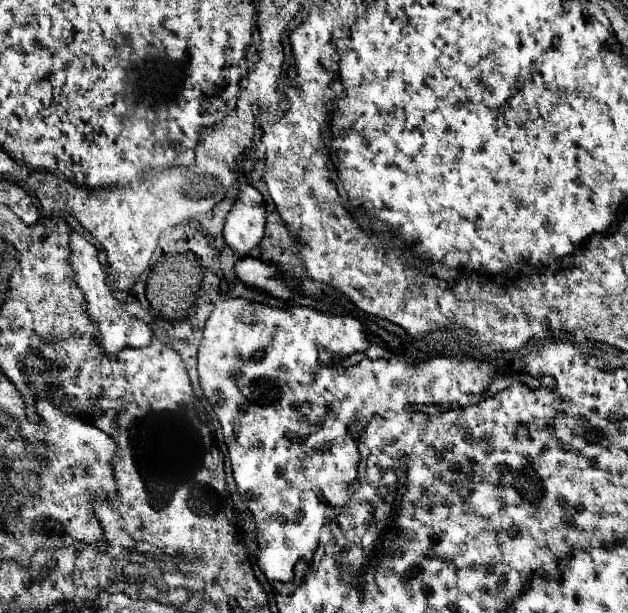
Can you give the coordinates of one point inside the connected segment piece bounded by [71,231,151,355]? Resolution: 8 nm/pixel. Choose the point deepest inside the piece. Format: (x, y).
(117, 329)

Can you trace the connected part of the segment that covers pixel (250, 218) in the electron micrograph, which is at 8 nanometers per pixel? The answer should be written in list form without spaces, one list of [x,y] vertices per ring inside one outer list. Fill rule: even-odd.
[[[243,185],[239,199],[227,213],[223,237],[229,247],[245,257],[253,247],[259,245],[265,231],[265,203],[261,193],[253,185]]]

